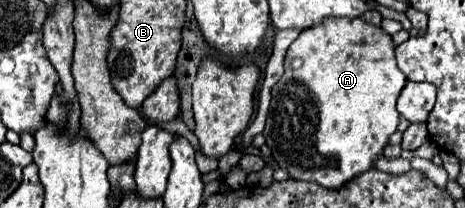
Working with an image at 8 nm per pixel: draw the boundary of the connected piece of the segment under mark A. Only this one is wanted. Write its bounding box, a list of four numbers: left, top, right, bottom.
[262,17,406,189]

